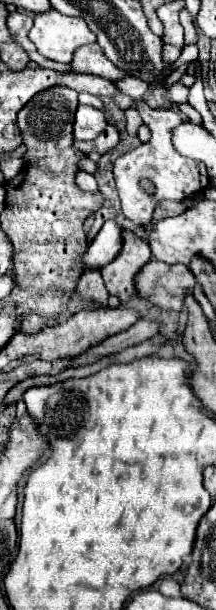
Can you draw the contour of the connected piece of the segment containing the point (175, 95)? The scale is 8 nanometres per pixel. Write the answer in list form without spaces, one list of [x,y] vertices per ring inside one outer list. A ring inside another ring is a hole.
[[[173,84],[171,88],[167,88],[167,92],[165,92],[165,96],[171,100],[171,102],[175,102],[175,104],[181,104],[181,102],[187,102],[187,94],[189,94],[189,88],[187,86],[183,86],[183,84]]]

